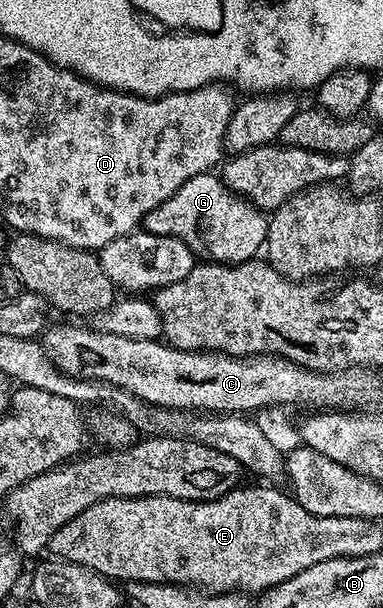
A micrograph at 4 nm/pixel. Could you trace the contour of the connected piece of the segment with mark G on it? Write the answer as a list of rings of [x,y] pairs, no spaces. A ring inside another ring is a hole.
[[[217,173],[192,176],[171,198],[148,212],[144,229],[156,236],[176,236],[192,248],[195,259],[235,266],[259,257],[266,244],[269,217],[245,198],[238,197]]]

